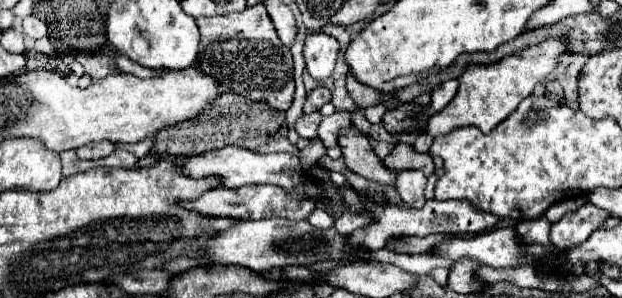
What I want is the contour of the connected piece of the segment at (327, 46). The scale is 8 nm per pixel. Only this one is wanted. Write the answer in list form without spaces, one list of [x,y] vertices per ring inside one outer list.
[[[308,33],[304,43],[304,59],[308,73],[316,81],[324,81],[334,71],[338,47],[338,41],[326,33]]]

